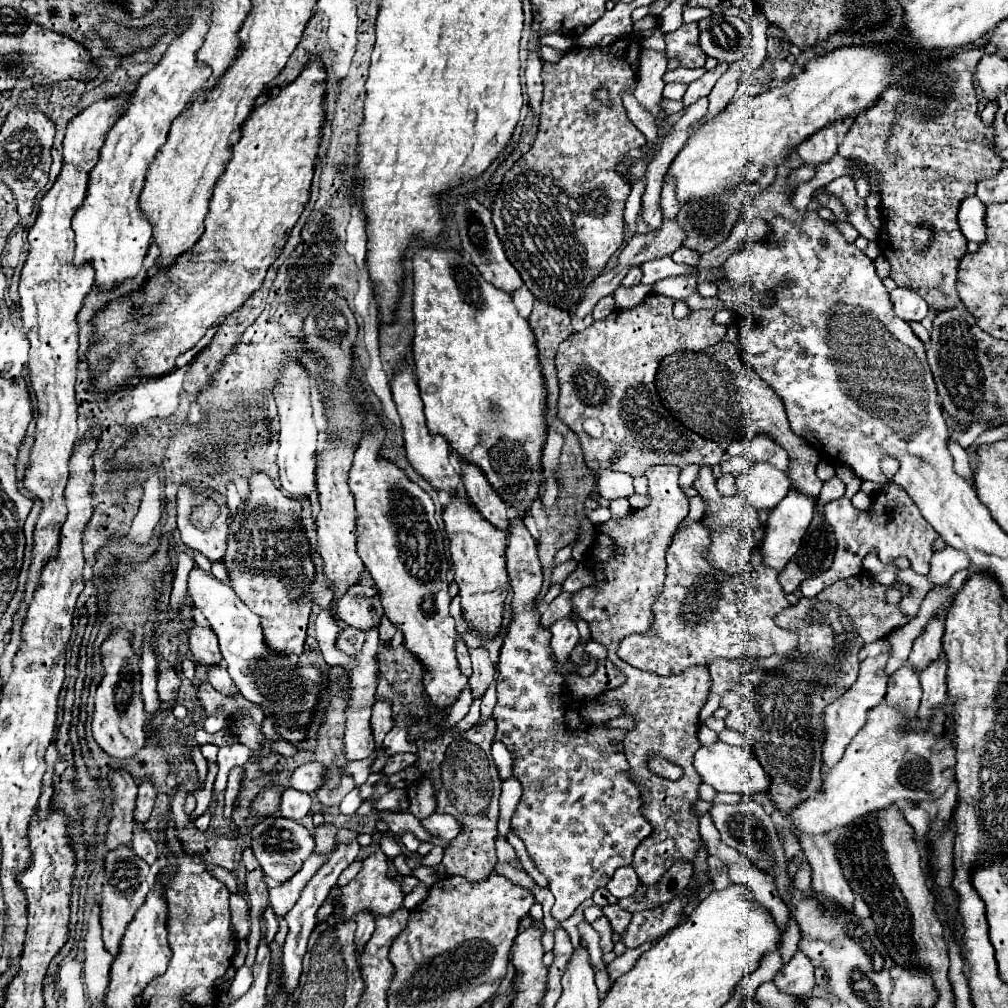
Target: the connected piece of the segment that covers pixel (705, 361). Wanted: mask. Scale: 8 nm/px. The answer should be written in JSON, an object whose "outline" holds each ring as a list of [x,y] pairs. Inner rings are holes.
{"outline":[[[729,325],[727,335],[713,347],[691,353],[681,351],[661,359],[655,375],[655,387],[663,407],[679,419],[687,429],[697,431],[705,439],[717,441],[723,449],[733,441],[745,435],[765,433],[771,439],[783,443],[783,447],[791,455],[789,477],[791,485],[803,489],[805,493],[817,497],[821,491],[821,481],[815,473],[819,463],[819,453],[805,443],[805,439],[793,435],[789,429],[789,421],[785,415],[785,407],[775,391],[761,381],[759,375],[741,359],[741,343],[739,343],[739,327]]]}

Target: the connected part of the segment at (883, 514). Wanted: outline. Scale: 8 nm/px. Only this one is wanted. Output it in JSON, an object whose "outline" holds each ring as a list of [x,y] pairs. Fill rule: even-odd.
{"outline":[[[889,481],[889,483],[881,485],[881,491],[871,499],[869,509],[865,509],[865,511],[855,509],[851,505],[851,501],[845,499],[845,497],[827,503],[825,505],[825,520],[831,525],[831,529],[837,537],[835,559],[833,559],[833,565],[825,571],[825,575],[805,579],[805,583],[801,583],[803,597],[815,597],[819,591],[829,587],[837,579],[847,579],[851,575],[863,573],[863,559],[871,551],[877,551],[877,557],[883,563],[891,563],[897,557],[907,557],[909,563],[911,563],[911,569],[915,573],[919,573],[919,575],[929,573],[933,543],[939,535],[923,519],[917,505],[907,495],[907,491],[903,487],[899,487],[897,483]]]}

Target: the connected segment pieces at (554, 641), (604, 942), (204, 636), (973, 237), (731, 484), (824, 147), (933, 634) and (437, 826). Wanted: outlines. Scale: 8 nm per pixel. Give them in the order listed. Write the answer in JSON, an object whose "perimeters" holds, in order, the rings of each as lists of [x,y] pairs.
{"perimeters":[[[[567,617],[567,619],[559,619],[557,623],[553,623],[549,627],[551,631],[551,649],[555,655],[555,671],[559,673],[565,665],[565,659],[569,659],[569,653],[573,651],[573,647],[579,641],[579,631],[575,627],[575,623]]],[[[603,915],[603,917],[599,917],[597,921],[593,921],[591,927],[601,935],[601,947],[603,947],[603,951],[605,951],[605,953],[613,951],[613,945],[615,945],[615,943],[613,943],[613,929],[611,929],[609,919]]],[[[193,623],[193,627],[187,629],[189,635],[189,649],[193,653],[193,661],[215,665],[221,659],[217,635],[213,635],[211,627],[203,627],[199,623]]],[[[969,195],[961,201],[957,219],[967,241],[985,241],[985,205],[977,199],[977,195]]],[[[722,474],[717,480],[716,487],[722,495],[733,495],[736,492],[735,477],[731,474]]],[[[825,127],[825,131],[819,131],[813,135],[813,139],[801,143],[801,147],[797,147],[797,153],[805,165],[817,167],[821,163],[827,163],[833,155],[837,155],[835,127]]],[[[931,617],[927,621],[923,633],[915,639],[913,651],[909,655],[909,663],[913,663],[913,667],[917,667],[917,671],[921,671],[921,667],[925,667],[925,663],[929,663],[929,659],[933,659],[933,655],[939,655],[943,627],[945,627],[943,619]]],[[[431,813],[429,817],[419,819],[419,821],[427,829],[427,833],[431,837],[435,837],[437,841],[439,839],[441,841],[451,841],[459,833],[459,829],[461,829],[457,819],[453,819],[451,815],[443,815],[443,813]]]]}

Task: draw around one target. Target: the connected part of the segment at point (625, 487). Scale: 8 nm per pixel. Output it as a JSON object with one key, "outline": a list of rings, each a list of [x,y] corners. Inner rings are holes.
{"outline":[[[599,469],[599,473],[597,473],[597,489],[599,489],[599,495],[603,495],[605,499],[629,497],[629,495],[635,493],[633,479],[629,475],[607,471],[607,469]]]}

